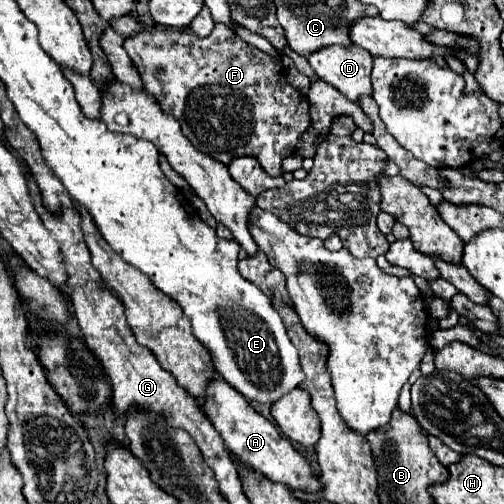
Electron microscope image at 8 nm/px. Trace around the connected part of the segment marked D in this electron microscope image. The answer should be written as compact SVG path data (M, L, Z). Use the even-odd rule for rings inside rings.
M333 46L309 56L307 60L321 80L335 86L351 102L357 102L361 94L373 96L371 88L373 56L363 48Z

